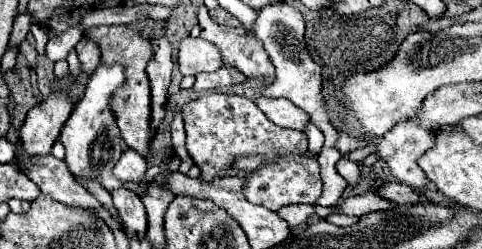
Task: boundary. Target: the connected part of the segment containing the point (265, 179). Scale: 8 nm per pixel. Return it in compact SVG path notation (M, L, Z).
M211 93L197 97L183 105L183 119L187 131L187 151L193 163L201 169L199 179L205 183L215 177L227 177L233 163L241 157L257 155L263 163L261 167L245 175L243 195L253 205L265 205L269 211L277 213L285 205L293 203L315 203L321 195L319 163L315 157L307 157L307 135L295 129L283 129L271 123L259 107L241 95Z

